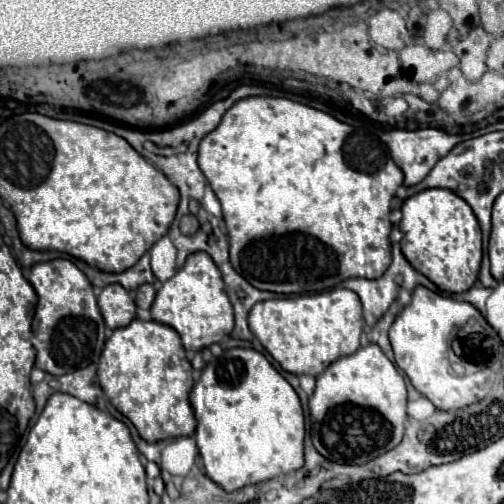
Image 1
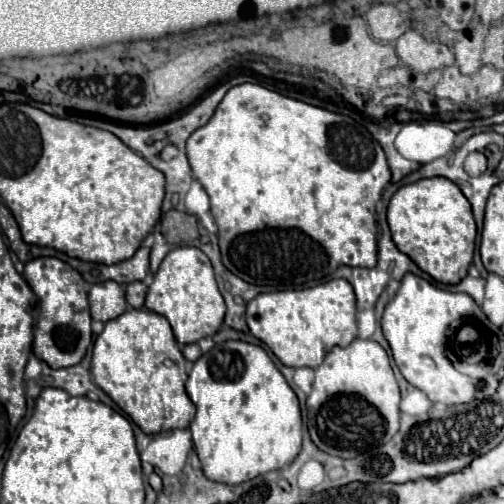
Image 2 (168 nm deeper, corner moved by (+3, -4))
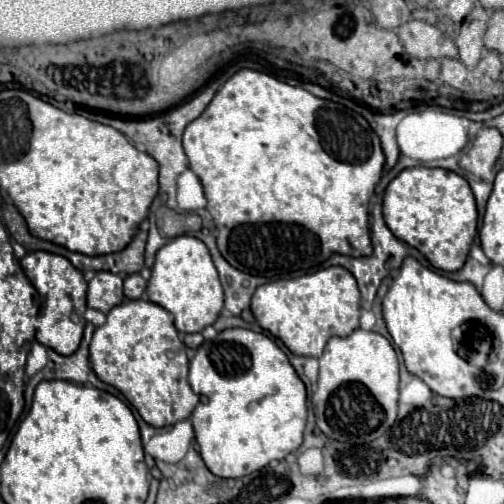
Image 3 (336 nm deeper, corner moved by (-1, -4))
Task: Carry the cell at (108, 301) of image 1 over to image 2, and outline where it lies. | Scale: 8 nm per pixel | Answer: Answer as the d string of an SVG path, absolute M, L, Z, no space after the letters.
M114 280L94 284L88 298L90 298L92 320L110 322L128 310L124 288L120 284L116 284Z

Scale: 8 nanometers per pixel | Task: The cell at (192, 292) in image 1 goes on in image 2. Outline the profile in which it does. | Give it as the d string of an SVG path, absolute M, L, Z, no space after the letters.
M180 246L162 260L160 270L154 274L154 282L148 288L144 308L170 322L180 346L214 336L222 328L226 314L226 304L218 290L212 264L206 254L194 246Z

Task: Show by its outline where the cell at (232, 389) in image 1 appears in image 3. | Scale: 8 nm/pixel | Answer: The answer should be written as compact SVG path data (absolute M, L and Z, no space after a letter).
M228 328L218 332L214 340L204 340L190 360L188 382L200 396L198 406L190 414L195 443L208 470L220 478L242 478L260 470L272 460L284 460L302 444L306 426L306 386L290 364L286 352L266 334L246 328Z

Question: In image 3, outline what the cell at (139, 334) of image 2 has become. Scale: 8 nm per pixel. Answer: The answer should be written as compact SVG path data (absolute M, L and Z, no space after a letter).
M126 300L106 314L106 322L94 330L90 362L96 376L118 388L150 426L172 426L188 418L198 404L198 394L190 390L186 378L186 346L178 336L172 314L150 300Z

